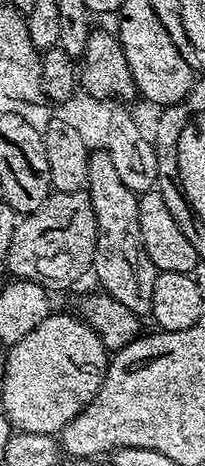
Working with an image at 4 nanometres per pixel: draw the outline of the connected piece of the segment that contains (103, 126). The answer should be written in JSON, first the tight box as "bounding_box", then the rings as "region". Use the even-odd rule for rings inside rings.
{"bounding_box":[60,91,159,195],"region":[[[77,91],[61,106],[60,111],[64,121],[63,126],[67,130],[81,134],[82,141],[90,151],[98,148],[108,151],[122,183],[137,195],[141,195],[153,190],[159,180],[156,148],[149,136],[147,139],[143,135],[127,107],[123,100],[98,99],[88,92]],[[93,131],[100,131],[99,141]]]}

